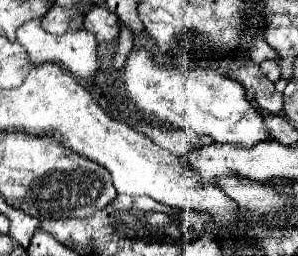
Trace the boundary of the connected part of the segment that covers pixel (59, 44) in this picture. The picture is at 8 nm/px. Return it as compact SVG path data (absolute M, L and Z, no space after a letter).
M43 18L41 20L31 20L27 24L23 24L23 28L17 28L17 40L19 44L23 44L23 48L27 48L33 64L41 64L47 60L57 60L63 62L67 66L67 70L75 72L81 78L91 78L97 72L97 40L93 32L87 32L85 28L79 28L79 32L67 32L63 36L57 34L49 34L43 28Z

